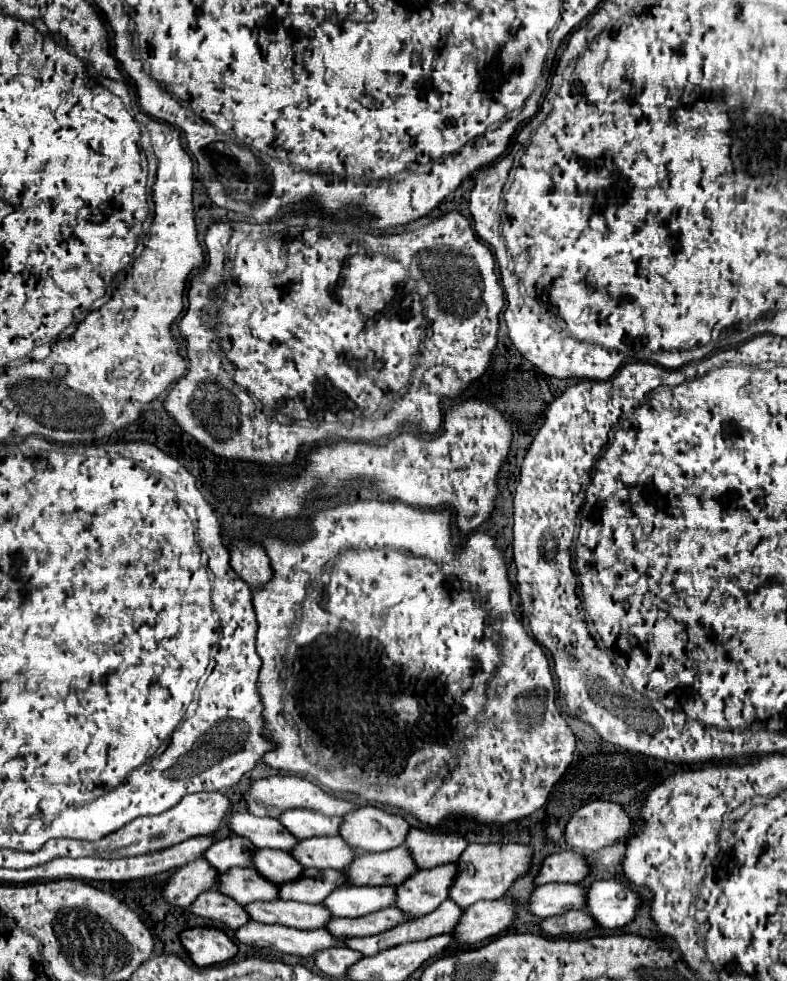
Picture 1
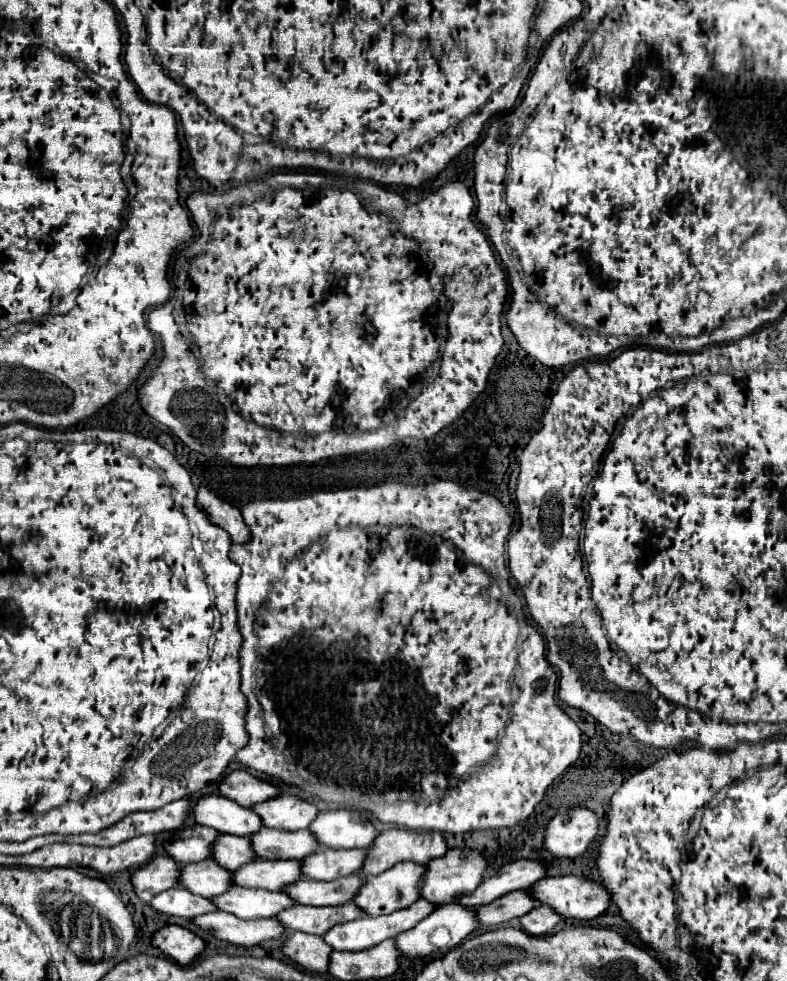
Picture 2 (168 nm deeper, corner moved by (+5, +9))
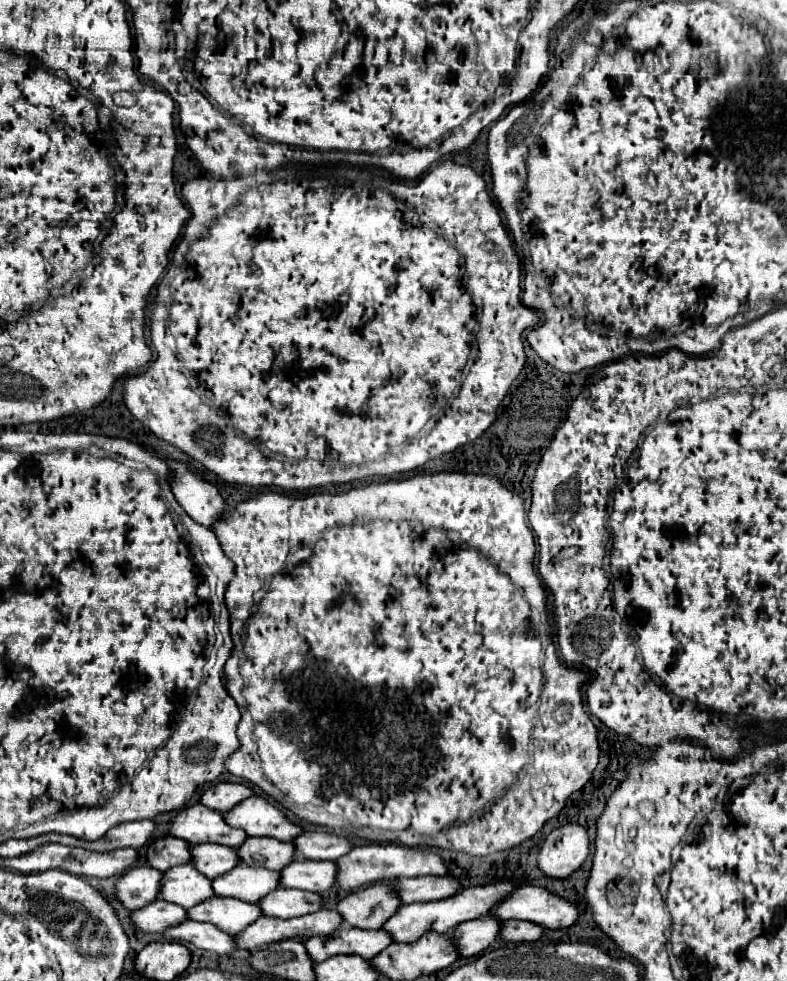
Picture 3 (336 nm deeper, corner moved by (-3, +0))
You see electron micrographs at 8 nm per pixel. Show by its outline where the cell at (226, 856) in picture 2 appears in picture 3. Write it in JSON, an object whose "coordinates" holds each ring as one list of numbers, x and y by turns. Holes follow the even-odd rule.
{"coordinates":[[202,844,190,848,190,864,206,878,216,878,240,864,236,850,222,844]]}

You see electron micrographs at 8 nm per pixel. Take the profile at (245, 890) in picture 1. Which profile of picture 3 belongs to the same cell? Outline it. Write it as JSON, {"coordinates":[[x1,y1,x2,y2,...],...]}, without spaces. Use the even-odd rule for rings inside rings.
{"coordinates":[[190,864,174,866,162,874,160,892,158,892,160,900,178,904,188,910,210,896,214,896,210,888,210,880,198,874,198,870,194,870,194,866]]}

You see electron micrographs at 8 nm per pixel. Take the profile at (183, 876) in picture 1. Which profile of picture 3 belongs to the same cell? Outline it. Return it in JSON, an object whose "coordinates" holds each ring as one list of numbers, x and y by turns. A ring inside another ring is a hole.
{"coordinates":[[150,866,130,868,126,874,122,874,116,880,114,896,128,910,138,910,156,900,158,890,160,890,160,878,162,878,162,872]]}

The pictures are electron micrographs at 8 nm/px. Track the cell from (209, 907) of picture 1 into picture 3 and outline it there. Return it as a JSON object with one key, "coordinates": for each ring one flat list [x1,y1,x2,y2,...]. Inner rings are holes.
{"coordinates":[[154,900,148,906,144,906,142,910,134,910,130,914,130,922,134,924,136,930,142,932,164,932,170,926,176,926,180,922,184,922,186,910,182,906,174,906,170,902,164,900]]}

